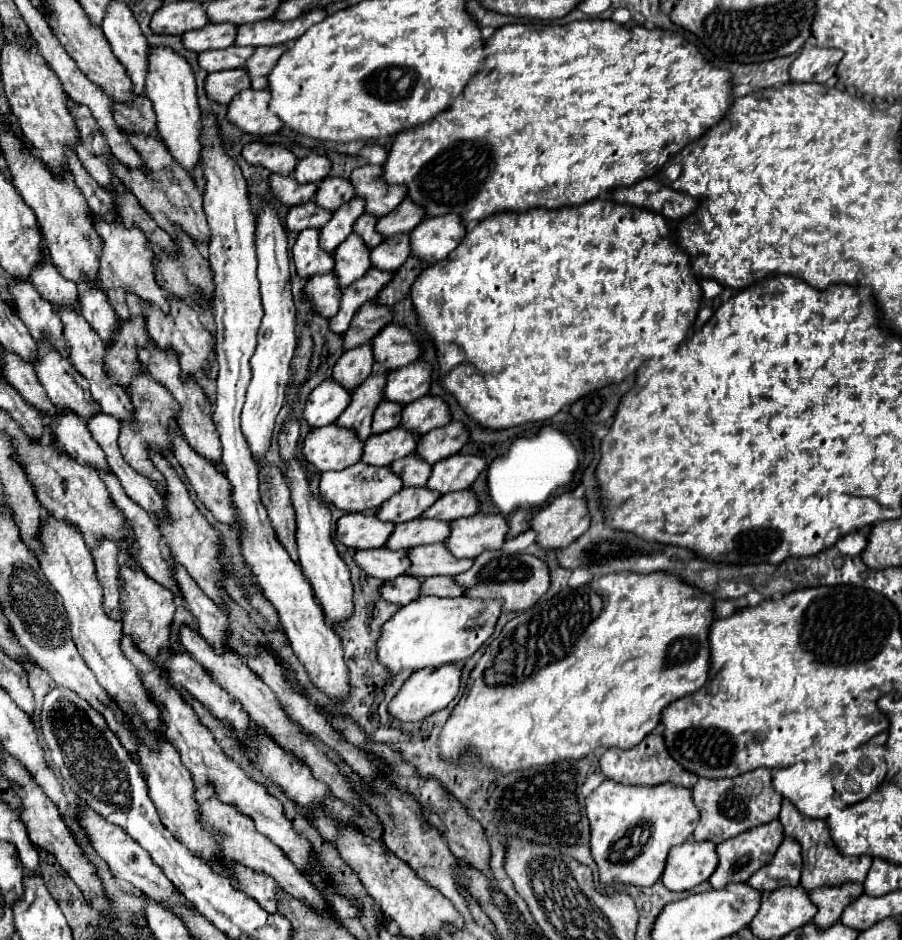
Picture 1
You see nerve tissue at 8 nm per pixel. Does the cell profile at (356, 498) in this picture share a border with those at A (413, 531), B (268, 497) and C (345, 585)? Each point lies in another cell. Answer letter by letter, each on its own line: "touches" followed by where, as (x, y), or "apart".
A: apart
B: apart
C: touches (322, 498)

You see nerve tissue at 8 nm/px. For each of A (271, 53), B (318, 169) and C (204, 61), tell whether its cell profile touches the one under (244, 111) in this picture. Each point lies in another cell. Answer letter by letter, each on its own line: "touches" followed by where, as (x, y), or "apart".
A: touches (258, 89)
B: apart
C: apart

